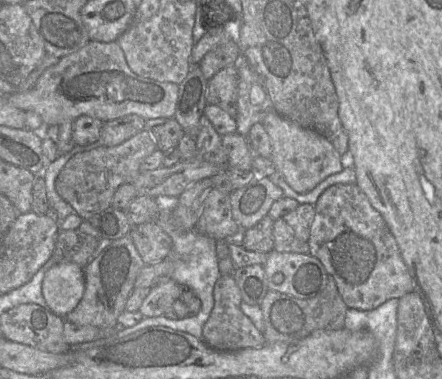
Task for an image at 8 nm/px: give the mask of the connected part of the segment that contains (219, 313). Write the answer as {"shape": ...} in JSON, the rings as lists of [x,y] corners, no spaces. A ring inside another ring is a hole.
{"shape":[[[221,275],[213,289],[214,306],[202,329],[202,339],[211,348],[219,351],[234,351],[244,348],[260,348],[264,346],[263,334],[242,312],[239,288],[233,275]]]}

